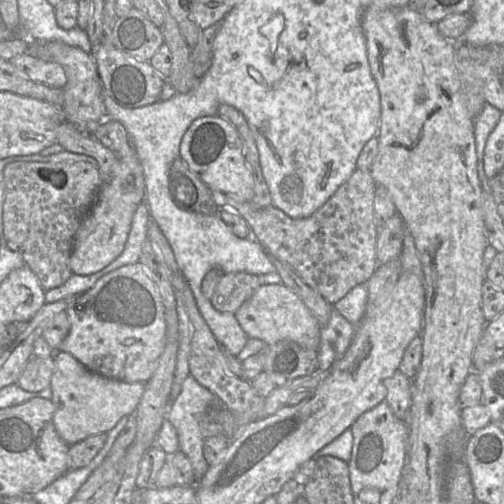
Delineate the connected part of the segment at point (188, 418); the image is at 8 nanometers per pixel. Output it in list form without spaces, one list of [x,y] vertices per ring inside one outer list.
[[[189,374],[182,384],[180,393],[171,402],[166,413],[166,419],[177,431],[179,450],[189,458],[192,464],[195,484],[209,468],[203,455],[204,438],[199,421],[203,412],[210,405],[215,405],[216,399],[219,398]]]

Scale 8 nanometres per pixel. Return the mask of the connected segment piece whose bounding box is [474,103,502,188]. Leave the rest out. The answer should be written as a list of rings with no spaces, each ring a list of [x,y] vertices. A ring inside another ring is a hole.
[[[485,103],[474,121],[474,134],[477,155],[478,178],[483,187],[489,187],[489,179],[484,173],[484,151],[489,134],[493,131],[502,112],[496,107]]]

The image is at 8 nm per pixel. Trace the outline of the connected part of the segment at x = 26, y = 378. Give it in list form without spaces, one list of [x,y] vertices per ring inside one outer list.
[[[54,355],[48,358],[32,357],[27,362],[16,384],[28,392],[40,392],[50,387],[54,366]]]

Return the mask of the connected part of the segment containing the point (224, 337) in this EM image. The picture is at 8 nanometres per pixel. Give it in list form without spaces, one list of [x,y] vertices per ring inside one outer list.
[[[205,298],[206,305],[203,312],[199,309],[202,317],[209,326],[218,343],[231,355],[237,356],[244,348],[248,336],[238,323],[235,314],[230,312],[219,312]]]

